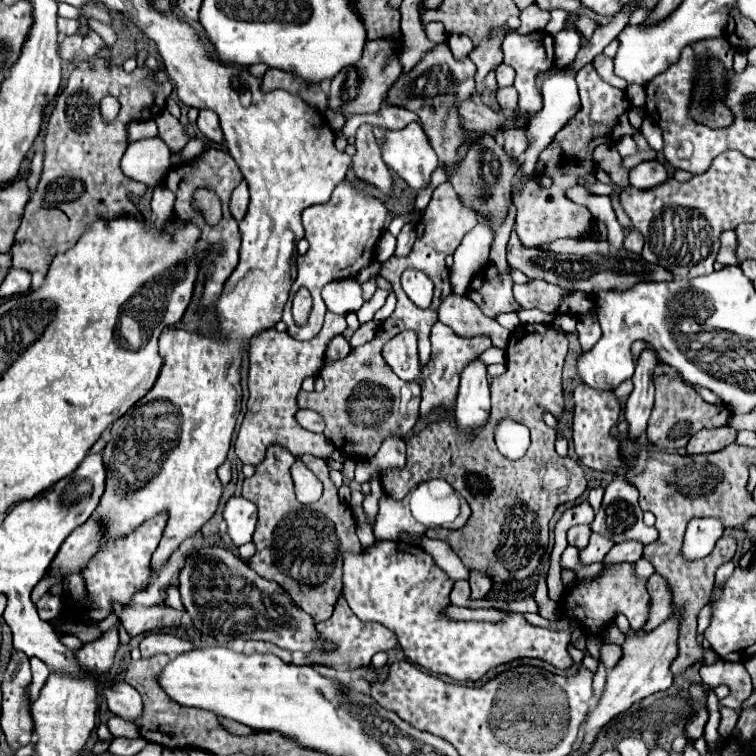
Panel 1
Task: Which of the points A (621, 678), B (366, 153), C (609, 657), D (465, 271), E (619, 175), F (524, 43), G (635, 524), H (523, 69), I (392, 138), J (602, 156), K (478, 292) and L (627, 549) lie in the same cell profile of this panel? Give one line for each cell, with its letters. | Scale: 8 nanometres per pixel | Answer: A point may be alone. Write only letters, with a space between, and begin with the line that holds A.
A
B
C
D
E J
F H
G
I
K
L

